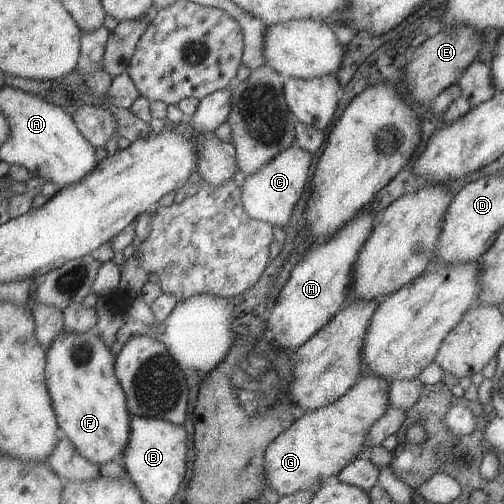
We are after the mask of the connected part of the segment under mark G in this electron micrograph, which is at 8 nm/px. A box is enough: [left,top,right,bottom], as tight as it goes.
[263,374,390,497]

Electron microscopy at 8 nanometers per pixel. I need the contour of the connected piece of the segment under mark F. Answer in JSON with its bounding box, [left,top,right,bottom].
[44,330,130,466]

